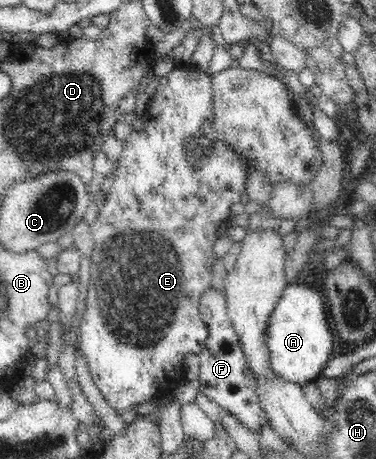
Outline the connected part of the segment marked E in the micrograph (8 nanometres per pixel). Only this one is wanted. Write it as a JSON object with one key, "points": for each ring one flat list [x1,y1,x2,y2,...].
{"points":[[177,65,164,77,159,77,157,91,150,96,150,104,147,111,142,115,144,127,141,130,131,130,130,135,122,141,123,151,119,156,115,166,115,177,111,185,106,200,99,207,99,214,94,222,90,225,94,242,94,249,90,256,90,281,88,285,88,297,86,299,85,313,79,323,81,324,80,348,81,354,87,358,89,372,92,375,94,384,102,393,104,400,109,407,117,414,123,411,129,411,133,405,149,402,159,391,169,389,181,381,184,375,184,361,187,355,199,354,206,345,208,332,203,323,200,313,201,297,211,288,212,274,211,267,214,265,213,260,216,258,213,252,213,244,219,238,219,227,225,225,231,205,241,201,241,193,246,189,246,173,248,164,246,159,240,156,240,153,231,146,215,143,211,147,210,156,201,159,198,162,198,170,193,170,189,166,189,160,185,158,185,146,183,139,193,137,198,131,205,119,214,121,213,113,213,87,212,79,207,72,196,70,189,65]]}

